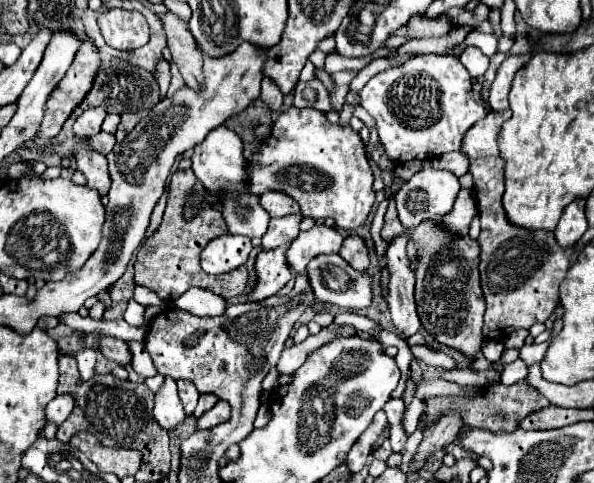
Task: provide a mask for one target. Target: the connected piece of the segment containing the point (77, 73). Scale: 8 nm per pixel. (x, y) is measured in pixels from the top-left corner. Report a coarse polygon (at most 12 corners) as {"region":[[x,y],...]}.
{"region":[[82,42],[46,102],[38,136],[54,138],[90,90],[98,52]]}

